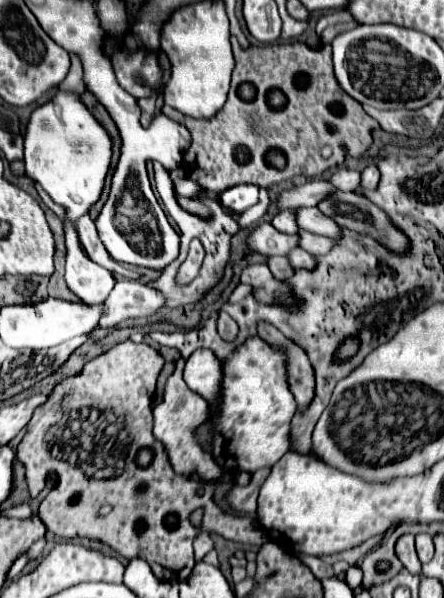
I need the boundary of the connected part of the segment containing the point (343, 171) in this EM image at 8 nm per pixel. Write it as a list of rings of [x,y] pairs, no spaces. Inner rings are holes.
[[[341,166],[339,168],[331,168],[327,182],[331,182],[339,190],[349,192],[349,190],[359,188],[359,172],[347,170],[347,168],[341,168]]]

